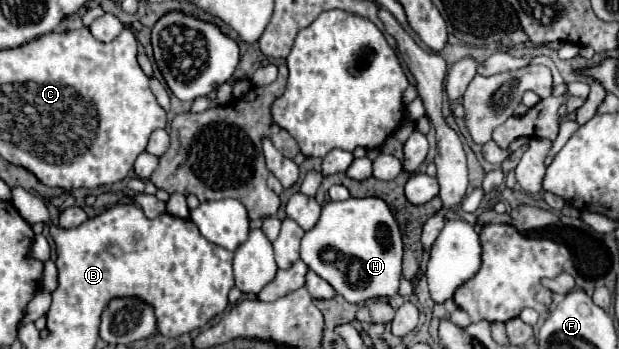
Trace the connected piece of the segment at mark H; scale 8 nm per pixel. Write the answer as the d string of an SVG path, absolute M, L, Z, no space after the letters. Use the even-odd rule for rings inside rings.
M349 198L323 204L317 224L301 240L301 260L325 278L347 302L363 302L377 296L397 296L401 280L403 242L385 202L379 198Z

